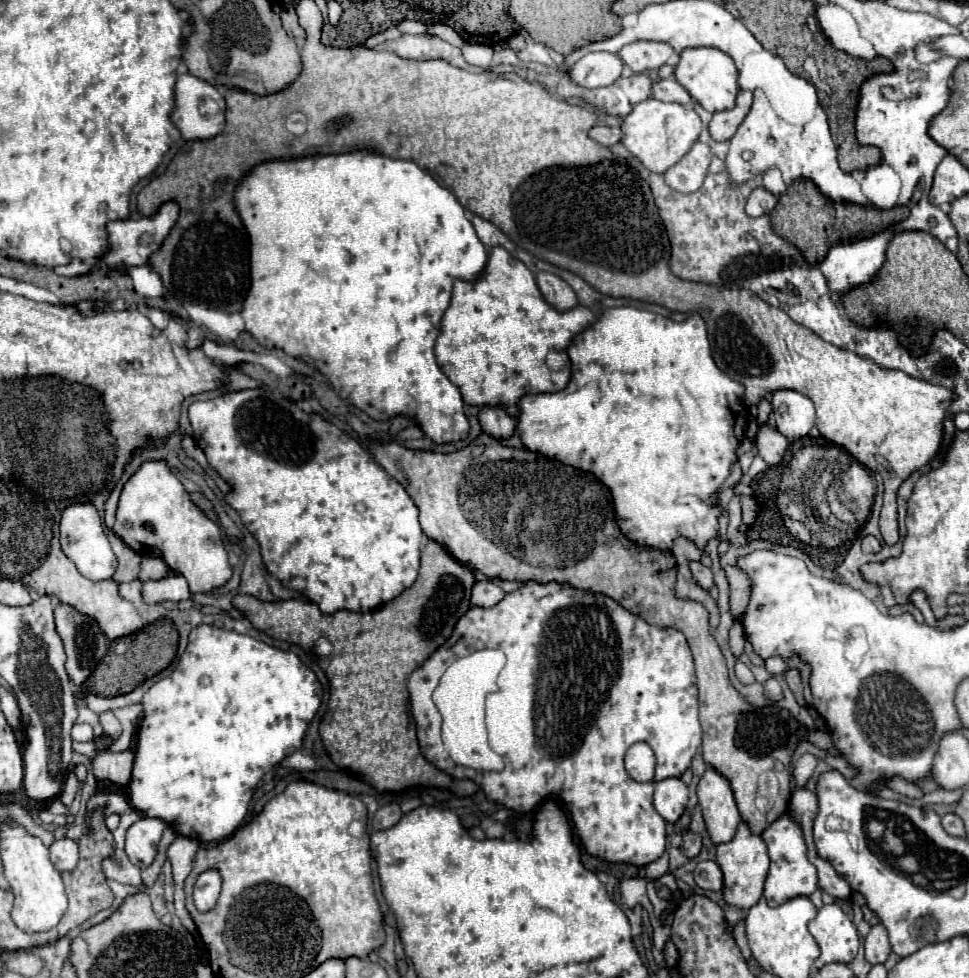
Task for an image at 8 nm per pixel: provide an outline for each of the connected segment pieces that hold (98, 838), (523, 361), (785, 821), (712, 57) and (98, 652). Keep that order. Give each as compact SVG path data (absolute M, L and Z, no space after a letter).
M96 810L92 814L92 832L82 836L78 844L80 844L80 862L78 862L76 870L62 874L62 878L64 878L68 902L80 902L82 904L82 914L80 914L80 924L82 924L90 916L94 916L96 912L100 912L104 908L110 908L110 904L112 904L112 892L106 886L106 878L104 878L100 862L102 862L102 858L108 858L114 854L114 840L112 840L110 830L104 826L102 810Z
M496 246L490 252L484 274L474 282L456 280L452 290L452 302L442 318L442 332L436 340L436 360L442 372L456 384L470 406L500 406L518 418L518 400L528 392L560 392L570 380L570 368L552 372L546 366L546 354L550 350L562 350L572 342L574 336L584 332L598 318L586 306L576 306L566 312L552 308L536 286L534 274L504 248Z
M784 812L770 828L766 828L766 832L762 832L762 840L766 842L770 856L770 870L764 884L764 898L768 904L778 906L794 896L810 896L818 888L818 874L816 866L806 858L806 842L800 824Z
M686 48L680 54L680 62L674 68L674 78L708 112L732 108L736 94L740 90L738 88L738 70L734 66L734 60L728 54L720 52L718 48Z
M58 604L54 610L54 618L56 618L56 632L62 638L64 648L66 648L66 672L70 680L80 686L82 682L88 680L88 676L94 672L98 662L108 652L108 640L88 616L82 616L68 604Z

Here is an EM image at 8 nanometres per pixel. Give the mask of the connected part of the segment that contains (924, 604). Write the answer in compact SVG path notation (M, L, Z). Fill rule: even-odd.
M914 590L910 596L908 596L908 600L914 604L914 606L918 606L918 610L924 614L924 618L926 618L926 624L932 624L932 626L936 626L936 618L934 618L934 614L932 614L932 608L930 608L930 604L928 604L928 596L924 594L924 590Z

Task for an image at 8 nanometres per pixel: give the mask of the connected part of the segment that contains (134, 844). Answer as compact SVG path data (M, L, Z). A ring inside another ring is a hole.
M140 818L128 828L124 850L134 866L146 868L154 862L164 828L166 824L158 818Z

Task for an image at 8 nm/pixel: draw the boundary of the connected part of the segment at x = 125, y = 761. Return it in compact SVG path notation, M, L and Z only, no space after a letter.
M106 750L92 760L96 780L110 780L120 786L128 784L130 774L132 774L132 764L134 764L134 754L130 750L120 752L120 754Z

